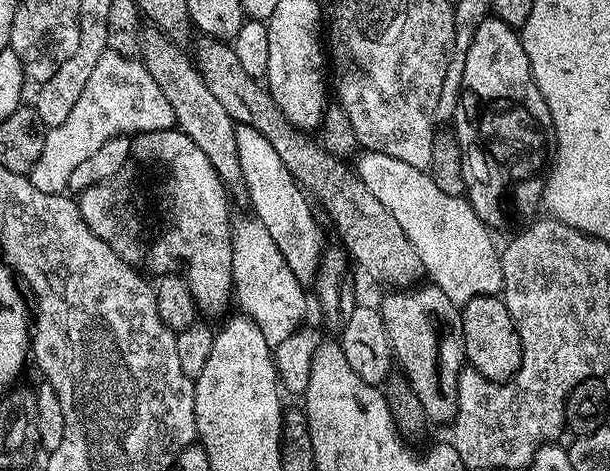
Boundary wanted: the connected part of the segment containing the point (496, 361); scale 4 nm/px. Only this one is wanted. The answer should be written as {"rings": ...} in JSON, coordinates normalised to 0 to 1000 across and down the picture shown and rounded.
{"rings":[[[818,626],[775,631],[757,645],[752,671],[759,701],[759,752],[764,769],[789,800],[810,813],[830,813],[854,775],[854,715],[834,673],[834,656]]]}

